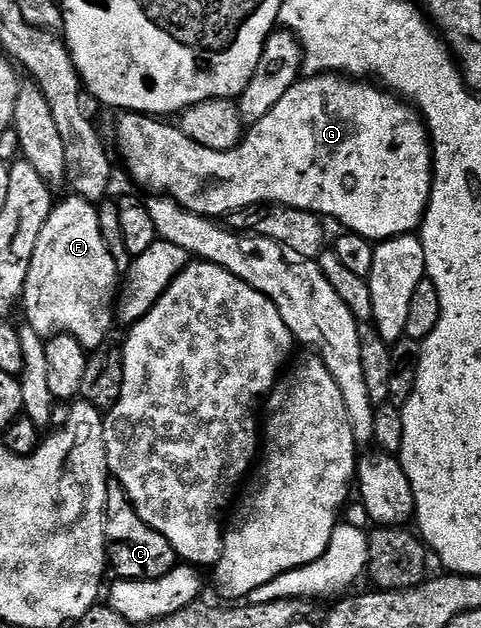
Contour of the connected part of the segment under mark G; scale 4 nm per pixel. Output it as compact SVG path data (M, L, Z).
M339 73L313 75L301 78L293 85L290 93L262 117L262 121L251 124L239 145L231 153L221 153L214 149L206 149L206 145L198 145L180 131L179 126L161 121L159 118L139 113L124 113L116 123L116 143L120 146L120 155L124 158L124 167L132 174L132 179L140 187L149 187L157 196L172 199L179 207L193 211L195 215L209 217L231 216L232 212L240 211L243 207L259 207L261 205L279 205L281 207L297 207L303 211L313 211L315 215L337 219L342 228L347 229L364 239L383 241L399 235L413 234L424 222L424 214L428 208L428 198L432 192L432 141L428 137L427 126L420 114L411 103L395 96L387 89L381 89L368 81L357 81Z

